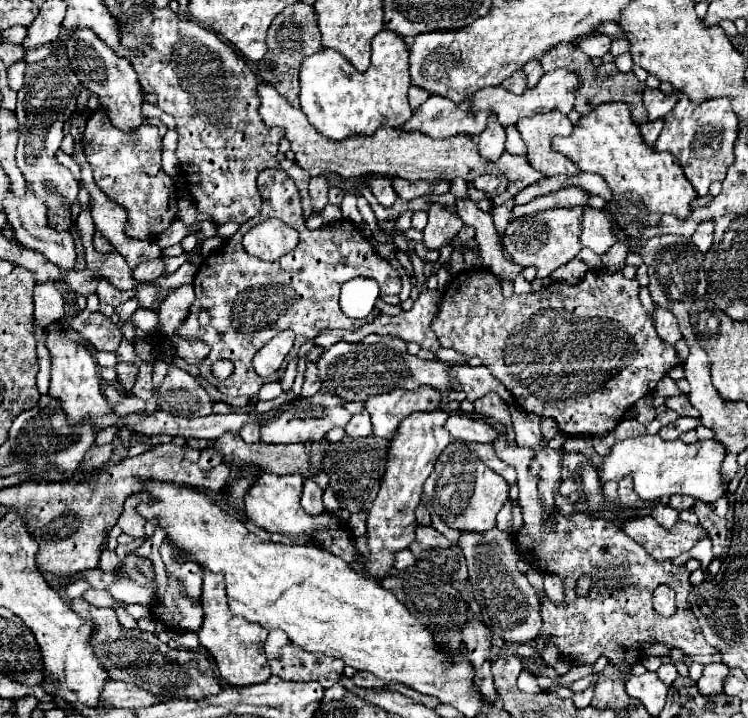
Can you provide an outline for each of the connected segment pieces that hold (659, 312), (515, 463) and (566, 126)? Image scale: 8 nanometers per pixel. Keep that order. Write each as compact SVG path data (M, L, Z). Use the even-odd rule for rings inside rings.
M656 307L654 311L654 319L656 319L656 331L658 335L670 343L670 345L676 345L680 339L682 339L682 333L678 329L678 323L676 323L676 317L668 311L668 309L662 309L662 307Z
M500 433L500 437L492 445L498 457L518 471L518 503L522 505L524 527L514 537L516 551L538 571L556 573L564 583L566 607L560 609L552 605L546 597L542 599L544 627L536 645L538 655L542 653L544 639L550 635L562 657L594 663L600 655L604 655L626 675L630 673L630 667L642 659L642 649L652 639L682 649L686 655L690 655L692 661L702 665L720 661L720 653L704 641L698 621L690 611L688 595L692 585L688 581L690 573L686 567L674 567L672 561L652 559L634 539L630 539L622 529L616 529L612 521L604 521L600 515L576 511L572 517L562 517L558 513L556 531L544 531L542 501L538 499L536 489L538 479L528 473L534 451L518 445L508 445L506 433ZM580 575L592 577L592 589L586 597L576 597L574 593ZM658 585L668 585L676 591L678 613L670 619L658 615L652 607L652 593Z
M558 111L544 113L544 115L534 115L520 119L516 123L526 149L528 149L528 161L536 171L542 171L544 177L552 175L578 175L578 167L570 163L564 155L556 153L550 143L556 135L572 135L574 125L570 119Z

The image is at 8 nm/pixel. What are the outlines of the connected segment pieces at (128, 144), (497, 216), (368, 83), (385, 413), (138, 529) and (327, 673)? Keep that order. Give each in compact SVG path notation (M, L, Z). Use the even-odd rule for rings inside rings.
M104 115L104 121L94 123L92 129L86 131L82 143L92 165L96 185L108 199L128 209L126 235L146 241L156 239L176 219L176 187L160 163L162 137L158 127L142 125L132 131L120 131Z
M510 199L510 201L506 201L504 205L500 205L500 207L494 207L492 209L492 217L494 217L494 225L496 225L496 229L498 229L498 233L500 233L500 239L502 239L502 235L504 235L504 229L508 227L508 223L512 221L510 217L510 211L512 211L512 207L514 207L514 201Z
M384 29L372 41L370 67L360 73L342 53L320 49L302 61L300 67L300 107L308 121L328 139L344 139L352 133L372 135L380 127L400 127L412 117L408 107L408 45L402 35Z
M422 385L412 391L388 391L366 399L364 409L372 417L374 435L390 439L394 437L400 421L414 411L434 411L442 403L442 393L430 385Z
M140 493L128 497L126 503L124 503L124 511L122 511L120 519L118 519L118 527L120 527L126 535L132 535L132 537L144 537L144 525L146 525L146 519L144 519L142 515L136 513L138 501L142 501Z
M270 631L264 651L270 661L272 675L286 681L318 681L322 687L332 687L344 669L340 659L302 651L296 643L290 643L282 631Z

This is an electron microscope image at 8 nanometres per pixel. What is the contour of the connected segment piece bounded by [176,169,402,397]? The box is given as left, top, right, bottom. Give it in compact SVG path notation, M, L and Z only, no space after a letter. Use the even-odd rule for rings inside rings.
M282 169L262 171L258 175L258 191L262 197L262 211L258 213L258 217L276 215L280 221L287 222L289 226L291 222L292 226L299 226L298 247L276 261L262 261L258 257L248 255L240 245L240 237L250 227L254 227L254 219L240 225L240 229L230 239L226 239L218 251L204 257L192 283L196 299L190 307L190 315L182 321L182 325L176 331L176 335L182 339L202 339L204 343L210 345L210 355L202 359L198 369L206 381L216 385L228 397L246 395L246 391L230 391L230 377L224 381L214 379L214 375L210 373L210 365L216 359L230 359L234 363L234 381L236 387L242 389L246 387L242 385L246 383L246 371L250 371L248 377L256 377L252 369L252 357L258 349L262 349L262 343L268 343L278 331L294 329L296 341L292 351L286 355L284 365L280 367L282 375L288 361L300 351L302 343L314 339L322 329L358 329L365 323L373 322L374 314L361 320L342 315L338 305L338 295L340 287L346 281L354 277L370 277L378 281L380 293L384 295L398 295L402 289L398 271L374 251L374 245L362 235L360 227L354 225L352 221L340 219L334 223L326 223L316 231L308 231L302 217L299 191ZM200 307L206 307L212 317L206 329L200 329L196 321Z

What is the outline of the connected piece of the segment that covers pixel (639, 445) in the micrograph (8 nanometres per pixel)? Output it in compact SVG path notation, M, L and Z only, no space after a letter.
M640 435L640 437L616 441L616 445L610 447L610 453L602 455L600 467L596 467L590 457L574 451L562 451L562 465L572 477L578 477L582 463L588 463L592 469L596 469L602 483L632 477L634 493L642 501L658 501L662 497L672 497L678 493L678 495L696 497L704 503L712 503L718 497L726 495L728 489L720 477L720 465L724 461L724 455L726 455L724 447L714 439L684 445L680 439L664 441L658 435Z

